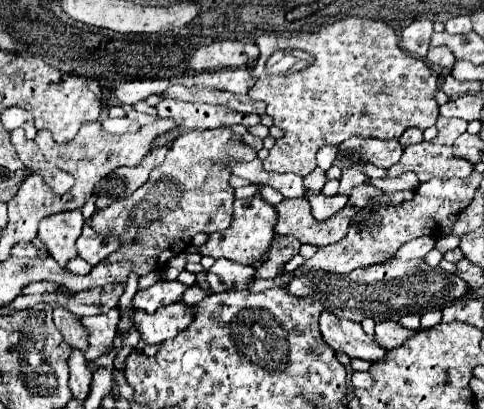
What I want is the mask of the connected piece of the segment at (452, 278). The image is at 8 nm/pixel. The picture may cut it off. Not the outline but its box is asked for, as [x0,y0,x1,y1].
[286,243,468,323]

